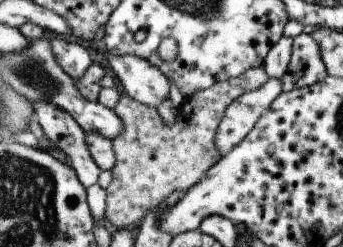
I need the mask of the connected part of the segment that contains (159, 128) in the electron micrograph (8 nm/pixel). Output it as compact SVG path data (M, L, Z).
M261 66L248 68L238 77L216 81L194 96L183 97L172 125L164 121L156 107L136 101L131 94L122 94L114 110L124 121L124 131L113 139L117 162L111 171L112 183L107 187L107 220L117 230L137 228L170 193L190 191L221 158L214 149L214 135L226 107L243 93L264 85L268 78Z

